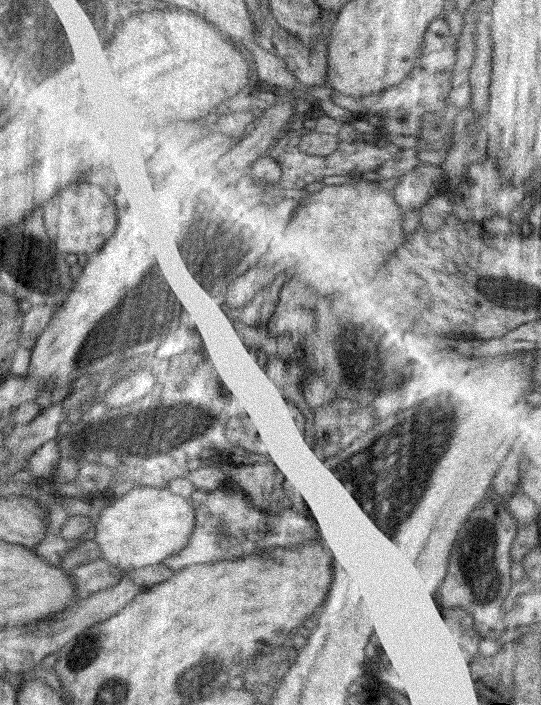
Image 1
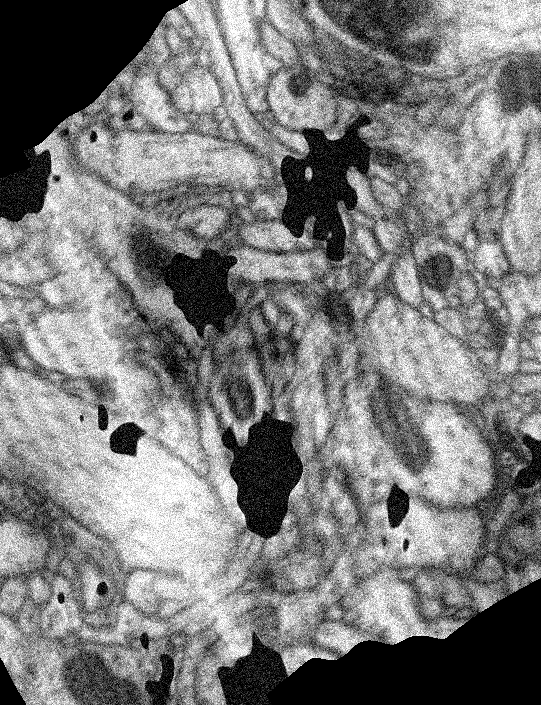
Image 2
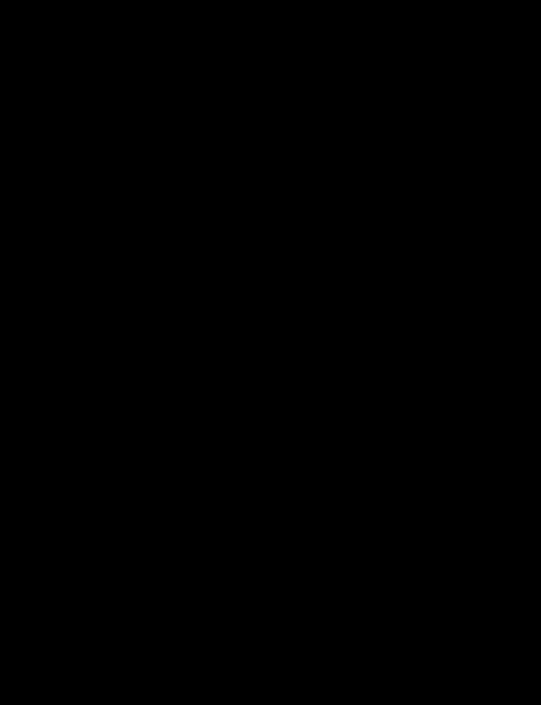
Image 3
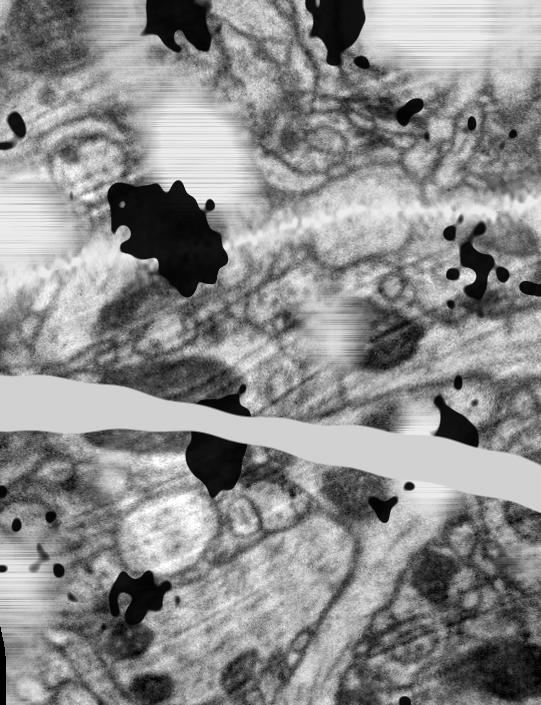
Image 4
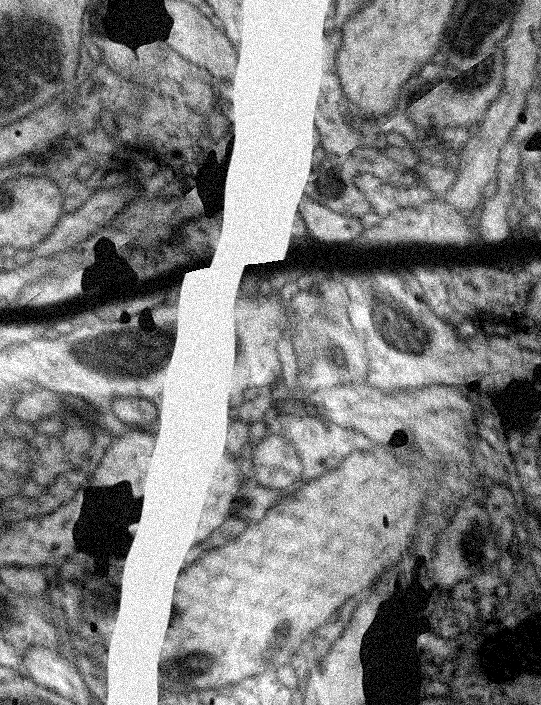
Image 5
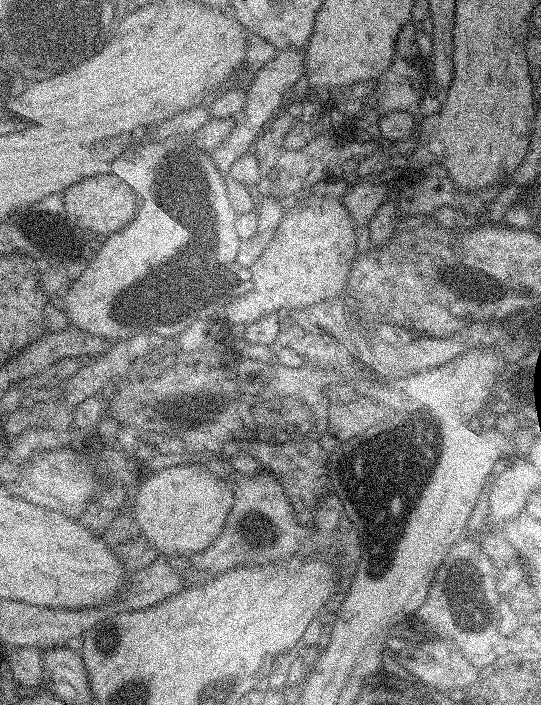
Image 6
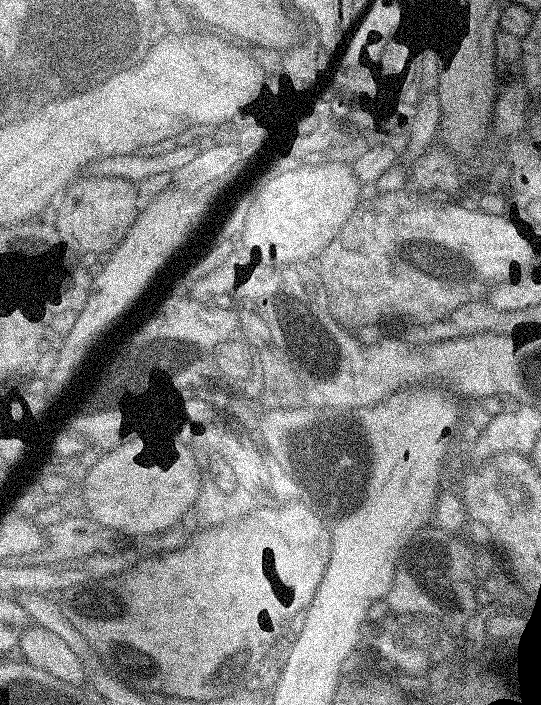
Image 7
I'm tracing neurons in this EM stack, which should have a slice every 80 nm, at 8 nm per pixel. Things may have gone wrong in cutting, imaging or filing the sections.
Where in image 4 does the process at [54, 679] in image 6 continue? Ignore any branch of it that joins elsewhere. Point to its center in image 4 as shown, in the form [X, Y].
[77, 704]

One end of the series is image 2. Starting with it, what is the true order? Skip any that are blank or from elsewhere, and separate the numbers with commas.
2, 5, 4, 7, 1, 6

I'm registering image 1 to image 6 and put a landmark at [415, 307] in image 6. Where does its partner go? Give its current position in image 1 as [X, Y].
[462, 314]

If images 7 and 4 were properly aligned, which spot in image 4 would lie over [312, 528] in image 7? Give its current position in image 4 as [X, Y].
[328, 543]

